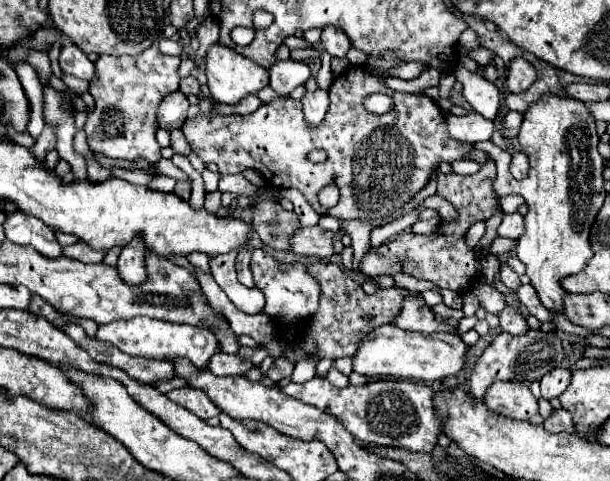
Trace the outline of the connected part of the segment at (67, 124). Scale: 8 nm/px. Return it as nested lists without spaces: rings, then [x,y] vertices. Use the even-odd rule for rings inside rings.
[[[42,85],[44,89],[44,121],[56,127],[58,135],[58,147],[56,151],[60,153],[62,159],[66,159],[72,165],[74,179],[84,179],[86,177],[86,161],[82,155],[78,155],[72,149],[72,139],[76,135],[74,127],[74,115],[68,109],[68,99],[64,93],[54,91],[48,85]]]

